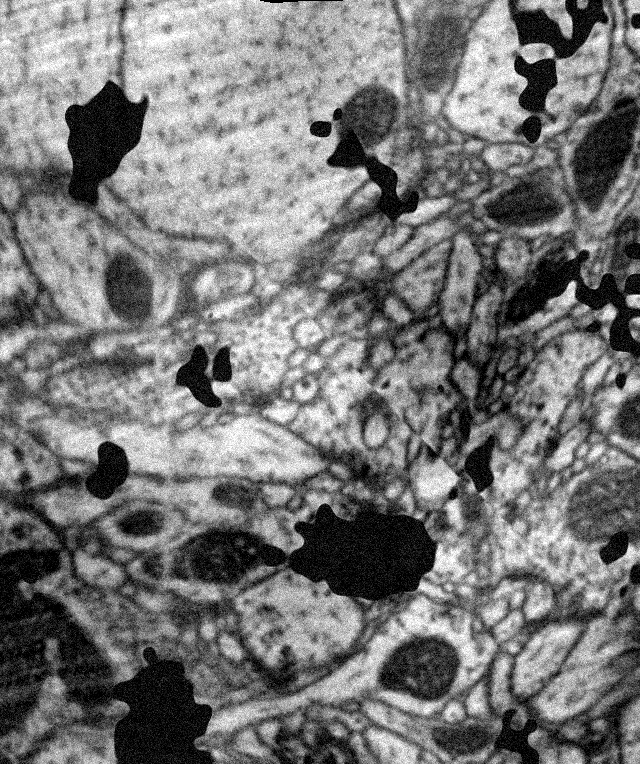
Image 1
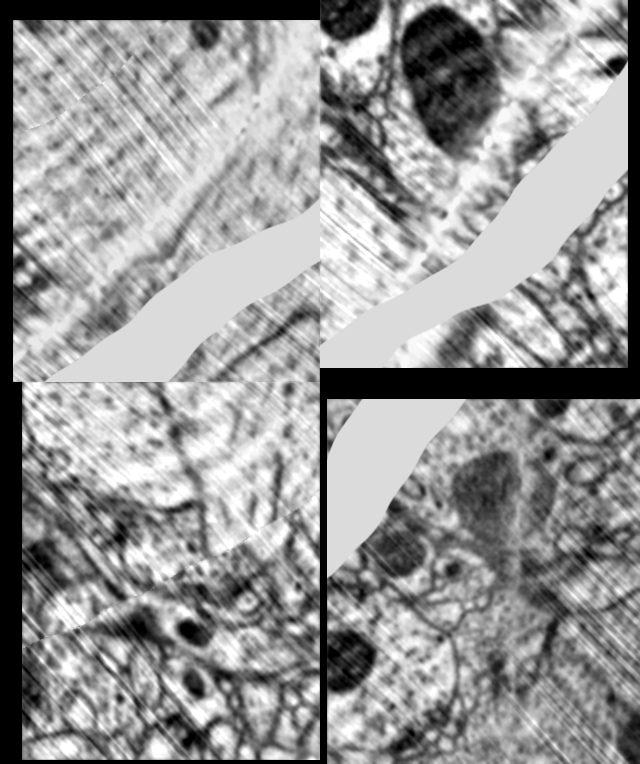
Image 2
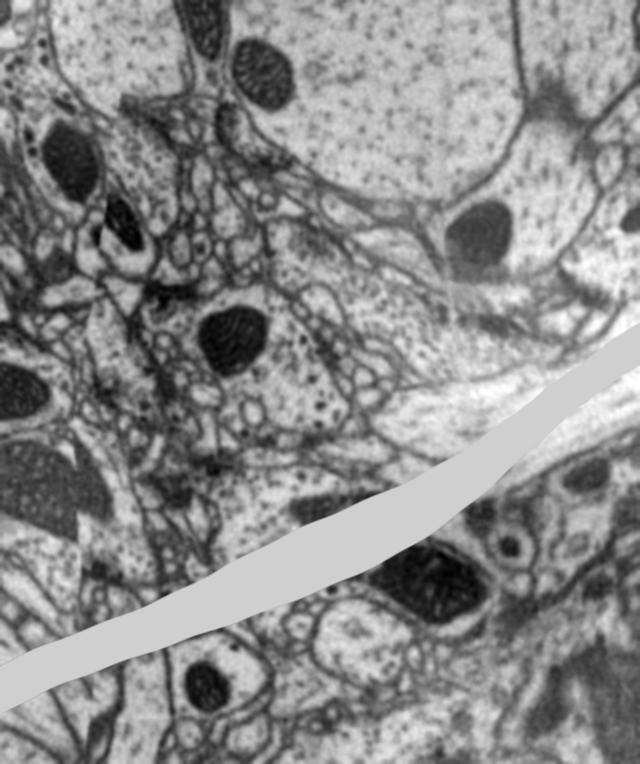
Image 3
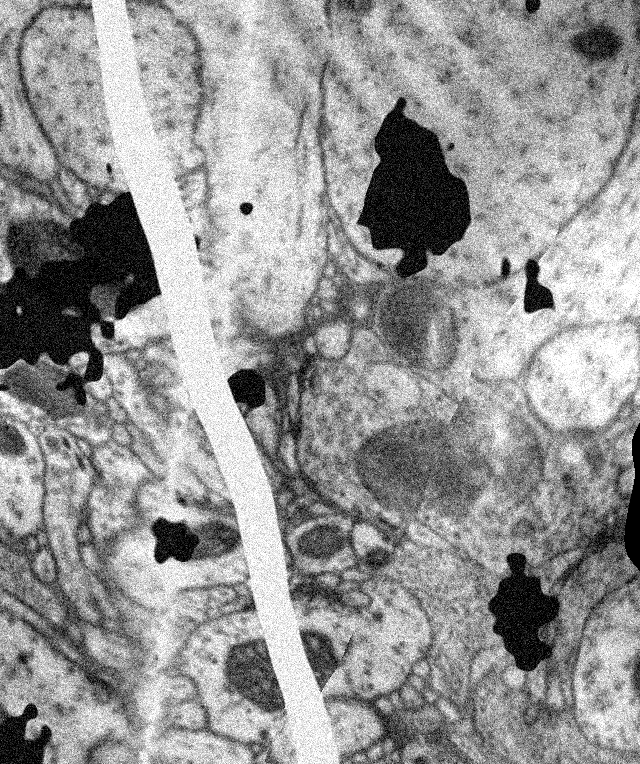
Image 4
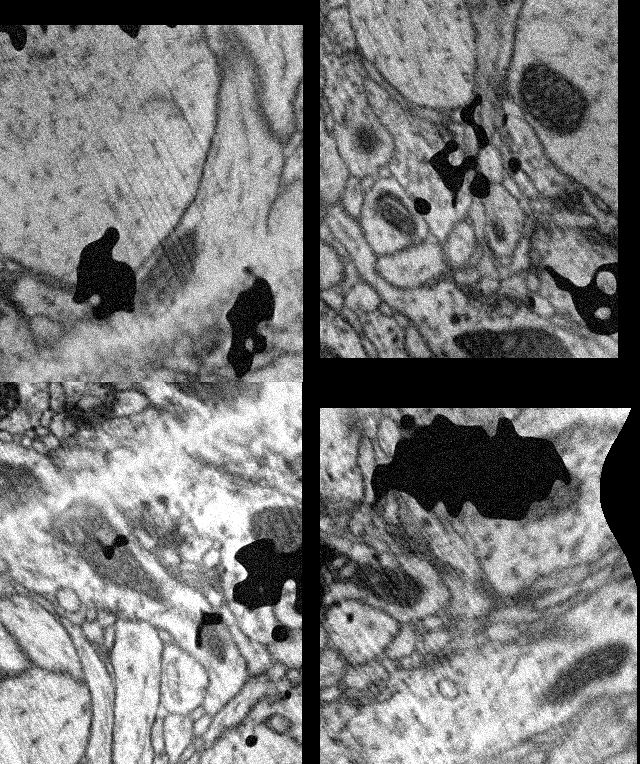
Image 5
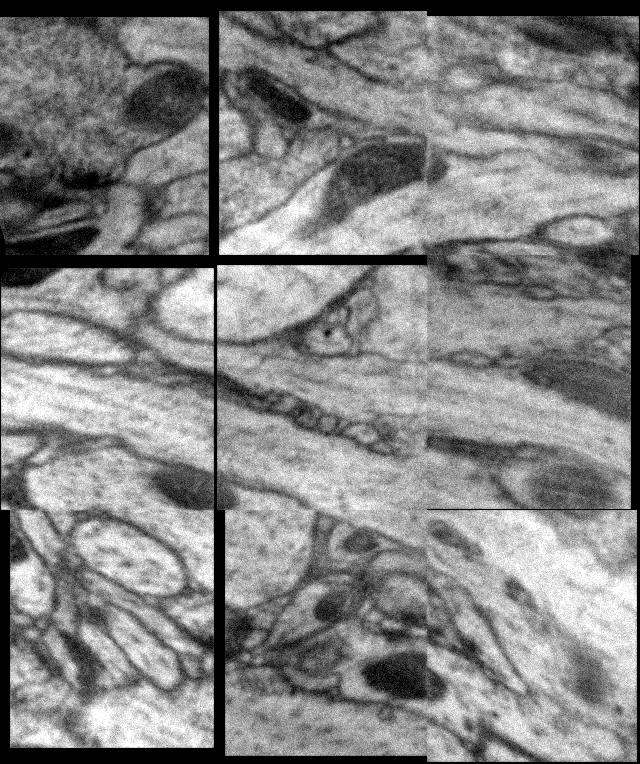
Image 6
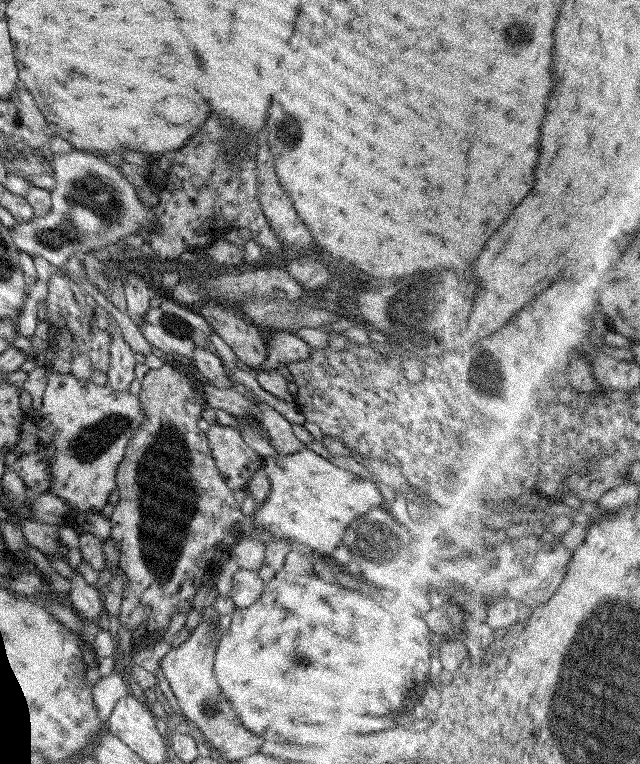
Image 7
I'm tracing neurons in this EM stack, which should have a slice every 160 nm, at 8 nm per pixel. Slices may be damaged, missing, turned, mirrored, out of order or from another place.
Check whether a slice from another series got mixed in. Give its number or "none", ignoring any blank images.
6

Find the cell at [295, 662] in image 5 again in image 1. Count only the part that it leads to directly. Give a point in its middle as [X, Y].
[474, 741]

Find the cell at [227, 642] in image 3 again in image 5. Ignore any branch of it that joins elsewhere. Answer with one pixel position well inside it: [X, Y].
[182, 685]

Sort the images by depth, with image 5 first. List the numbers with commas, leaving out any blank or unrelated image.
5, 3, 1, 7, 2, 4

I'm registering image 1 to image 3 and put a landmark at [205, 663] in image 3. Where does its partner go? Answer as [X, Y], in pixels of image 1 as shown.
[434, 647]

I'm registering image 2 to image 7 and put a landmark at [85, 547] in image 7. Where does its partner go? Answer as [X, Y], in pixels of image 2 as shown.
[363, 109]

